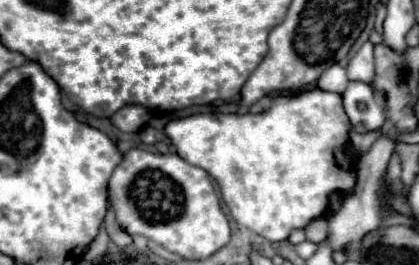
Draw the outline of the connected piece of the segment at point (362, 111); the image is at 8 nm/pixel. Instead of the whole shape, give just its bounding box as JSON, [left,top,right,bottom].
[342,82,384,132]

